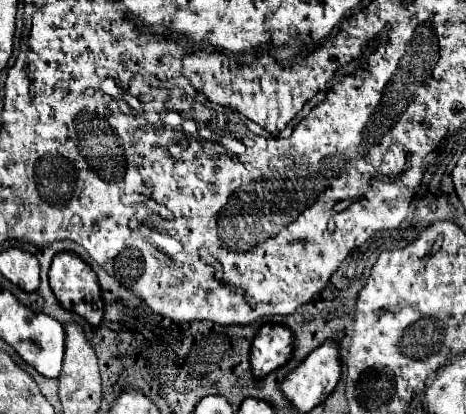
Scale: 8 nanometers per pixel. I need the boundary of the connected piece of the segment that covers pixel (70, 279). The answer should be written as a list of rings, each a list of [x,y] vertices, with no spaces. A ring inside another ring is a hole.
[[[57,253],[49,269],[49,283],[63,309],[81,315],[83,319],[87,319],[91,327],[101,325],[105,307],[101,299],[101,289],[97,285],[97,275],[91,271],[91,267],[81,257],[77,257],[75,253]]]

